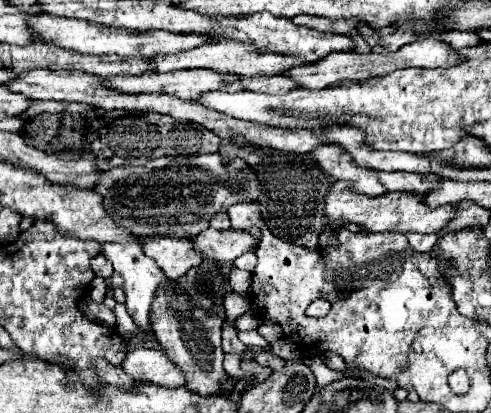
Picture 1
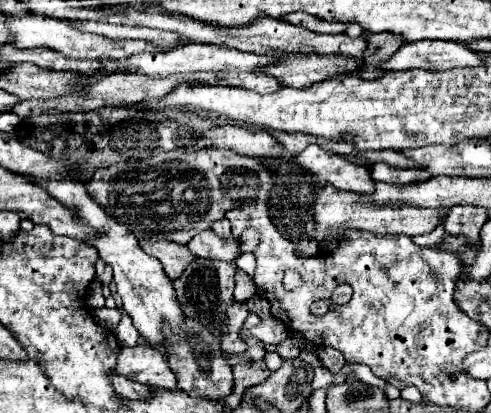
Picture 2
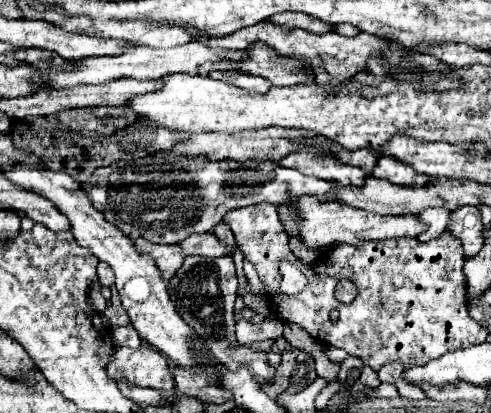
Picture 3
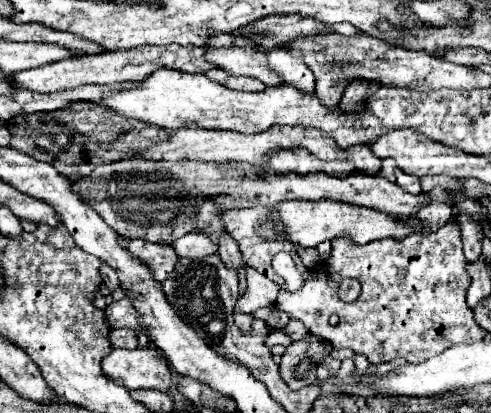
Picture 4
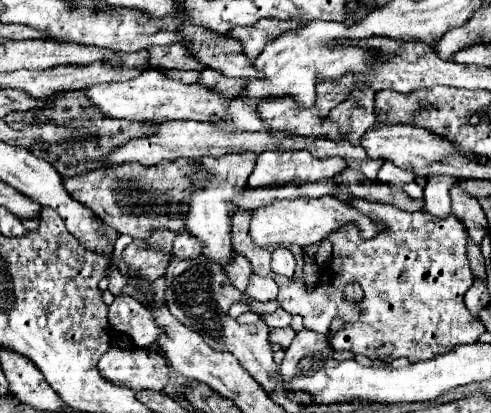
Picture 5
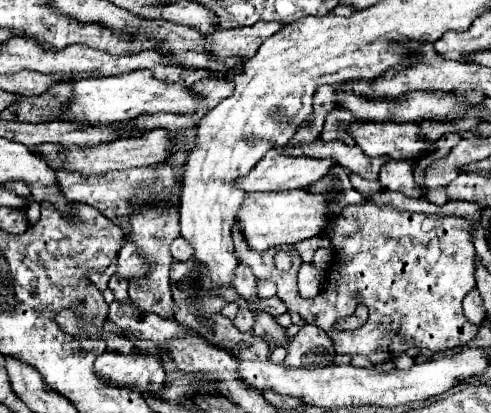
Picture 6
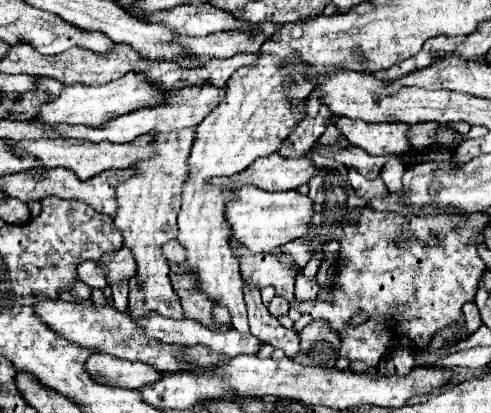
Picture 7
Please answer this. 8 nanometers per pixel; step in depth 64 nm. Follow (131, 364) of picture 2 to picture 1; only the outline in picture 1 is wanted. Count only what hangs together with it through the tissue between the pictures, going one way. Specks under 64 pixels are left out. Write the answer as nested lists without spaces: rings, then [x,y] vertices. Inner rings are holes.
[[[134,348],[126,352],[122,360],[124,372],[138,382],[158,384],[164,388],[178,388],[184,386],[184,374],[164,356],[162,350],[150,348]]]

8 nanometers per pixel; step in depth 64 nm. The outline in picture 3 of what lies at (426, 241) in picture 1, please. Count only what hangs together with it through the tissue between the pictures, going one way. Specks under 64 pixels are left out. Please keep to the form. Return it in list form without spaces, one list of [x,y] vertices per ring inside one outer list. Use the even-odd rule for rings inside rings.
[[[428,208],[428,210],[424,212],[424,220],[426,220],[426,224],[428,224],[428,230],[418,236],[422,242],[432,240],[432,238],[440,236],[440,232],[446,230],[446,224],[448,224],[448,220],[450,220],[450,212],[448,212],[446,208],[438,208],[438,210],[436,210],[436,208]]]

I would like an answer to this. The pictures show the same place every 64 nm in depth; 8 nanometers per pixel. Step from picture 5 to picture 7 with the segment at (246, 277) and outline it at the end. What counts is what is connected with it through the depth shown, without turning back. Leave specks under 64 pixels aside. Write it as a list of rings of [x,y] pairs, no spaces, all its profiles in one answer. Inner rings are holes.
[[[244,284],[244,300],[248,306],[248,318],[250,318],[250,332],[254,336],[260,336],[266,344],[272,344],[274,348],[282,348],[290,358],[300,354],[300,338],[298,332],[284,328],[262,304],[260,292],[256,288],[248,288]]]

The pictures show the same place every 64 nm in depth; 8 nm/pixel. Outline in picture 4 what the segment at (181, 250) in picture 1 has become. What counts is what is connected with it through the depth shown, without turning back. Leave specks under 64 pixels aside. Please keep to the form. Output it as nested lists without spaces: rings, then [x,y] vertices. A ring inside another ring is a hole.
[[[130,240],[128,242],[128,252],[138,258],[140,262],[144,262],[150,268],[150,274],[154,276],[154,280],[164,282],[168,278],[168,272],[172,272],[178,256],[174,252],[172,246],[164,246],[164,244],[152,244],[152,242],[144,242],[144,240]]]

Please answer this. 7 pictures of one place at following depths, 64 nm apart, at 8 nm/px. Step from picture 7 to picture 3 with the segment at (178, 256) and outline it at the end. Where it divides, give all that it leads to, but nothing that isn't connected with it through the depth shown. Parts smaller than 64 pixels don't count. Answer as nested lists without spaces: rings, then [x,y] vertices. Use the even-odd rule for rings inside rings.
[[[212,232],[190,234],[188,238],[184,238],[180,242],[180,248],[182,248],[184,256],[208,256],[208,258],[216,258],[216,256],[226,256],[228,254],[224,244],[220,244],[218,238]]]

